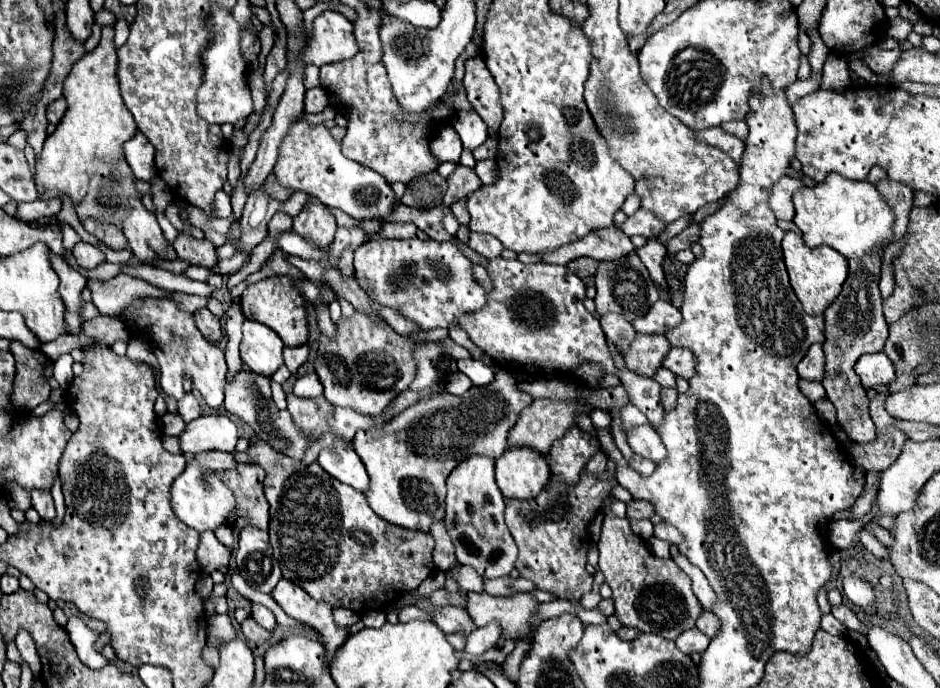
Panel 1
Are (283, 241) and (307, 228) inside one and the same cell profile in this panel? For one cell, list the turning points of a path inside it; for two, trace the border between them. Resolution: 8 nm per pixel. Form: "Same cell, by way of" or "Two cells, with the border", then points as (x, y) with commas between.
Two cells, with the border (291, 231), (298, 233), (300, 236), (302, 236), (302, 238), (304, 238), (304, 240), (310, 241), (312, 244), (315, 244), (318, 248), (329, 249)

